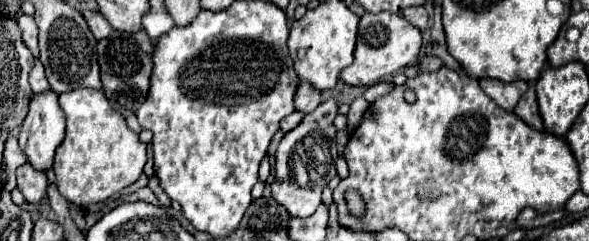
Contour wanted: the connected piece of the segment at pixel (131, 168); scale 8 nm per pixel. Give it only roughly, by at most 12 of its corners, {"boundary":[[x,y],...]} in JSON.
{"boundary":[[102,91],[58,97],[60,195],[92,205],[132,185],[146,143]]}

